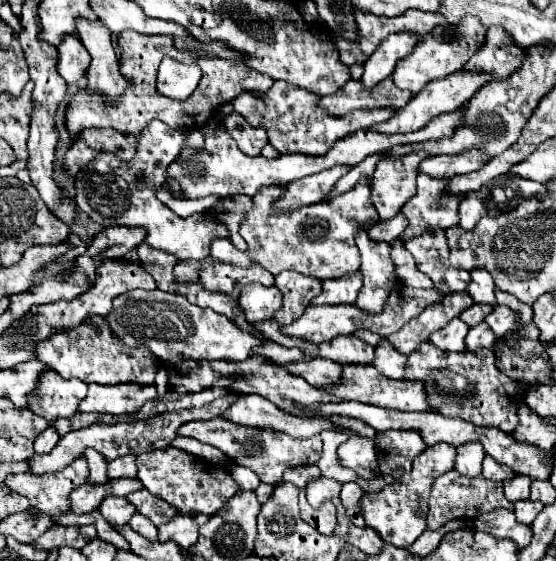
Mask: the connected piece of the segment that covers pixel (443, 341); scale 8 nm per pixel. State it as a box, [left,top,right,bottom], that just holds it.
[430,318,468,352]

